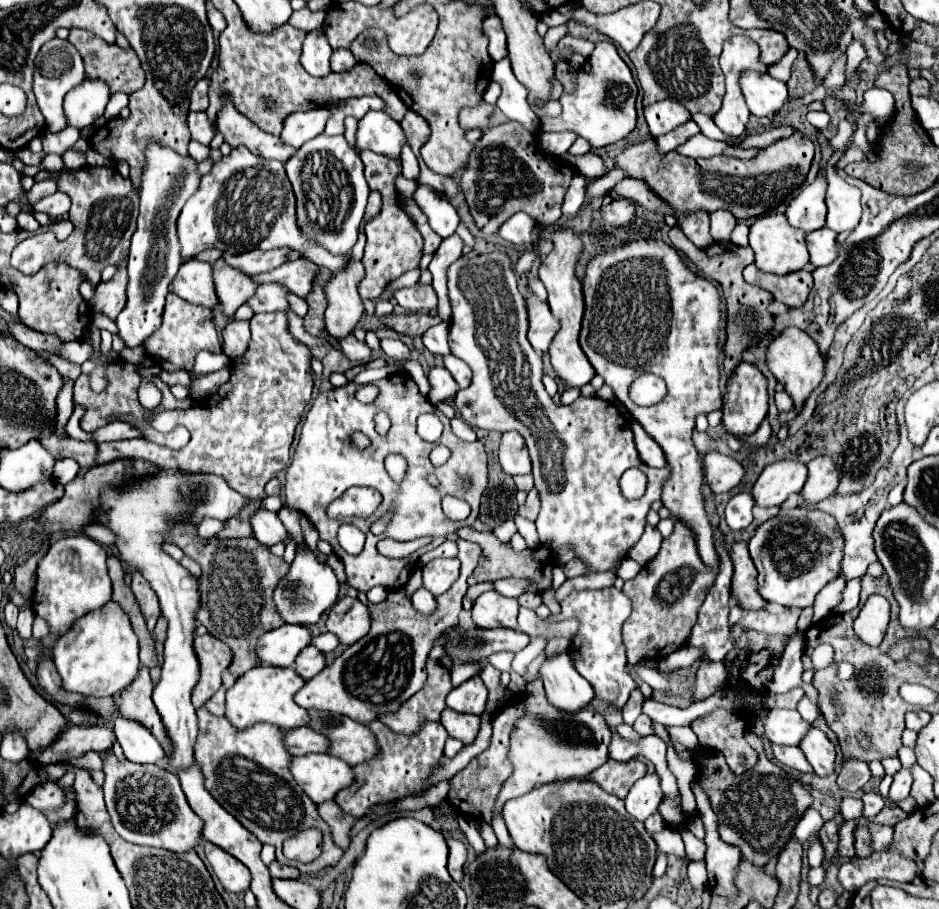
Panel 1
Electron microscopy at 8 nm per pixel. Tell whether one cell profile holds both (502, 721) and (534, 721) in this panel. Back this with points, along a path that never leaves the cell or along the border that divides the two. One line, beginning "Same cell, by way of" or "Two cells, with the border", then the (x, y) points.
Two cells, with the border (496, 801), (503, 789), (503, 784), (514, 772), (513, 763), (509, 758), (510, 737), (516, 723), (526, 716), (526, 706)

